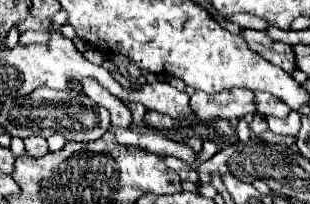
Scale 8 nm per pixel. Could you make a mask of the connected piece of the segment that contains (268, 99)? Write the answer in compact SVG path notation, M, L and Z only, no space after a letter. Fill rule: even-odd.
M256 92L256 108L262 116L276 116L286 118L290 114L290 106L286 106L276 96L270 96L268 92Z

